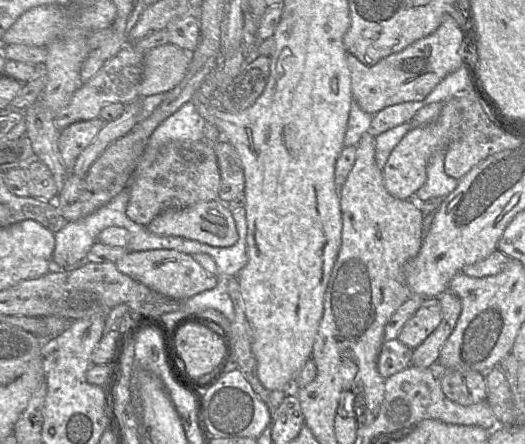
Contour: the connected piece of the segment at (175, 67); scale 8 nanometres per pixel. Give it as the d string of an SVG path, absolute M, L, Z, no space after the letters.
M171 43L146 51L138 88L139 97L167 93L179 84L187 73L192 53Z

